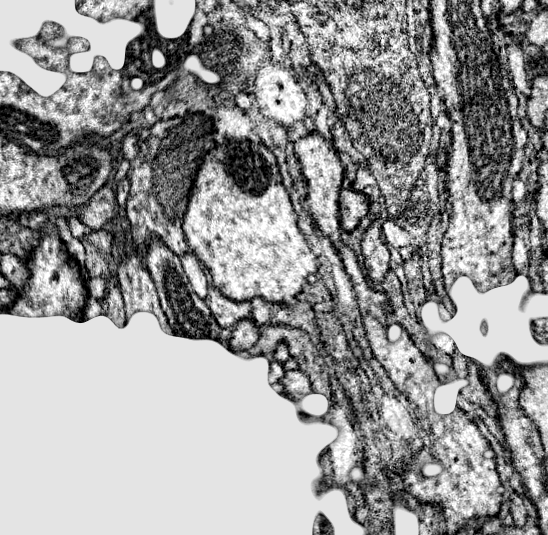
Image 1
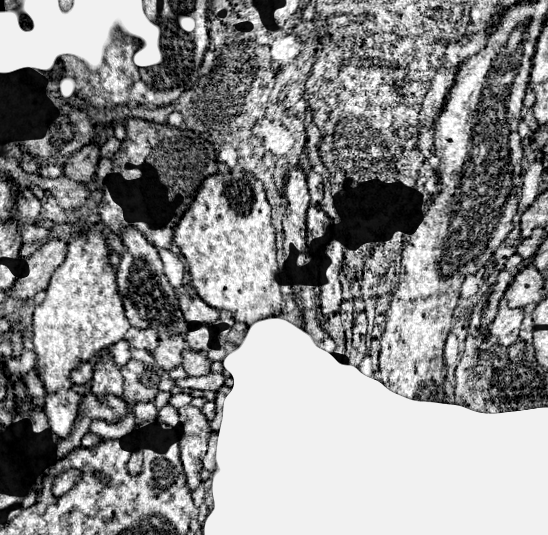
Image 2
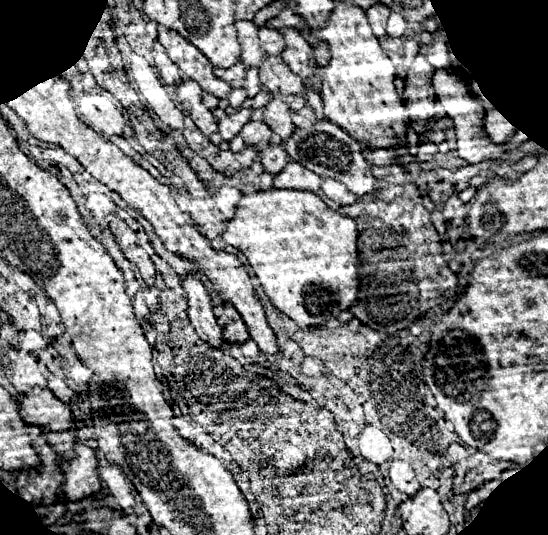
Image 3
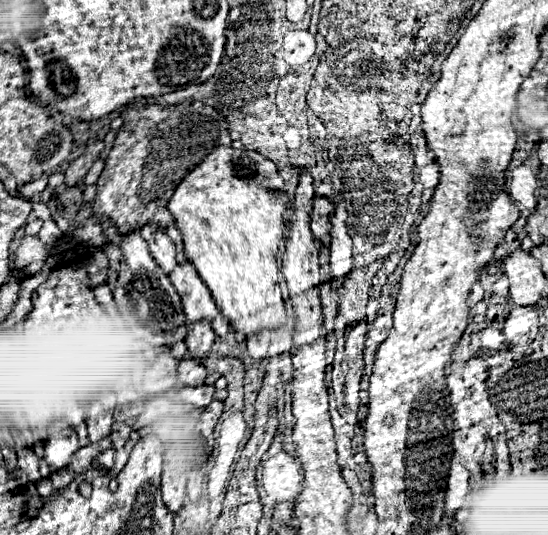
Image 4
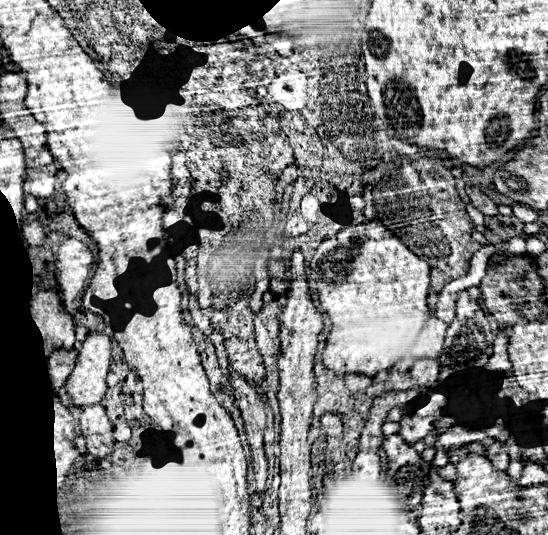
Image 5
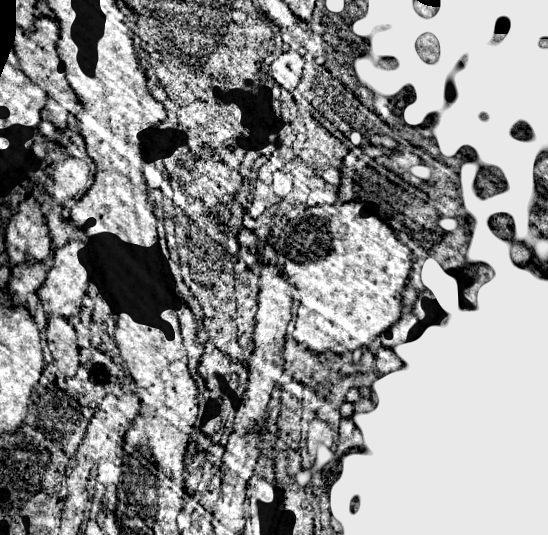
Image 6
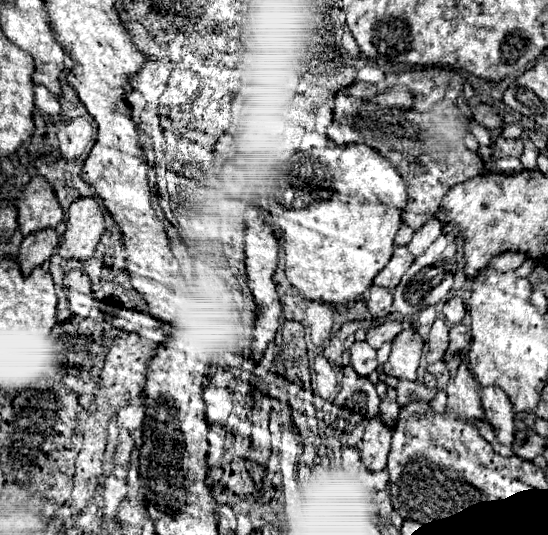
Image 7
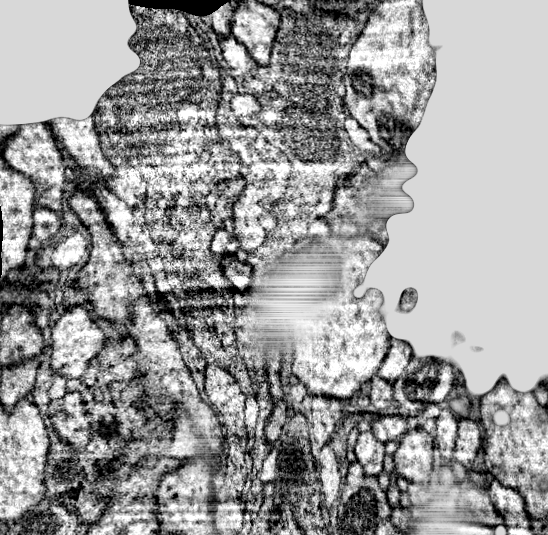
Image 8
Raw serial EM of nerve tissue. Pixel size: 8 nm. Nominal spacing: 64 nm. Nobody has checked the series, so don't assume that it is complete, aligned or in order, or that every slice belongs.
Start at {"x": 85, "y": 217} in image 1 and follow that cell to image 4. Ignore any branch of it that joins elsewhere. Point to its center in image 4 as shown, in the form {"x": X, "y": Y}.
{"x": 79, "y": 169}

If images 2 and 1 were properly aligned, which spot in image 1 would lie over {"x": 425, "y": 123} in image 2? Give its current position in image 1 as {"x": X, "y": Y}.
{"x": 415, "y": 55}

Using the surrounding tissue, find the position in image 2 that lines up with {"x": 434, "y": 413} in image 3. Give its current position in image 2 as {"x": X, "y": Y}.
{"x": 212, "y": 46}

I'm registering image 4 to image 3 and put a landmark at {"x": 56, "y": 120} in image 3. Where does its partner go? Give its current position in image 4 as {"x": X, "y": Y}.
{"x": 325, "y": 492}

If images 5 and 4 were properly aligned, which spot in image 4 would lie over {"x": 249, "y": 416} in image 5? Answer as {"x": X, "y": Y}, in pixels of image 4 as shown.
{"x": 358, "y": 360}

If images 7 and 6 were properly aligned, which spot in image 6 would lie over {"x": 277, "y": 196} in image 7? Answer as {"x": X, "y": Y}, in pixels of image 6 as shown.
{"x": 288, "y": 258}

